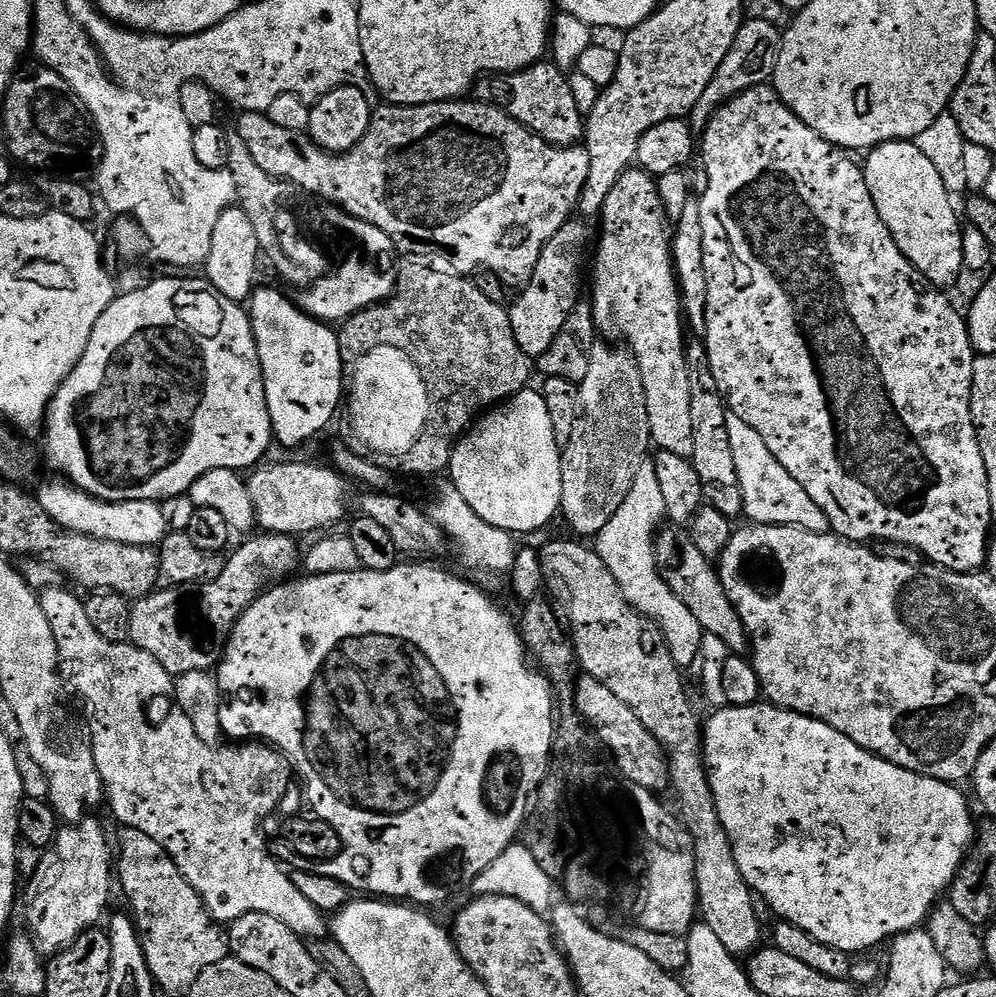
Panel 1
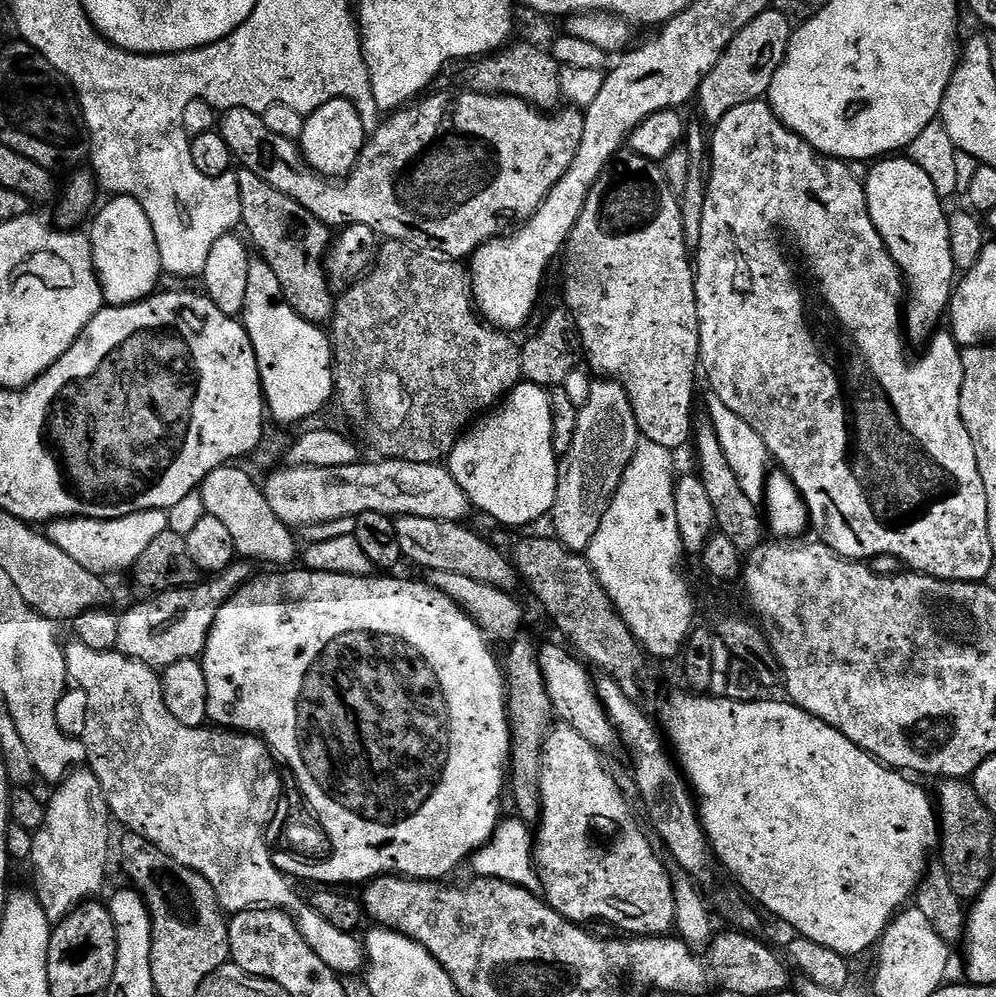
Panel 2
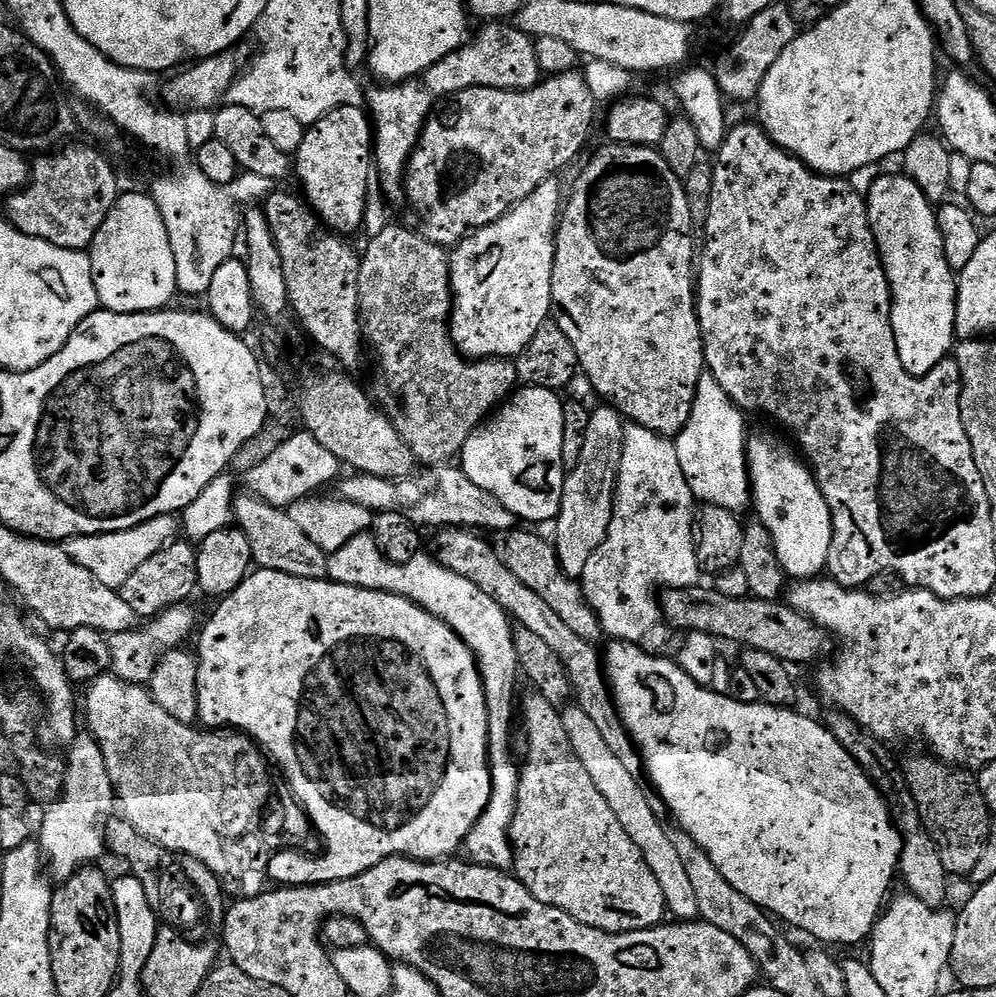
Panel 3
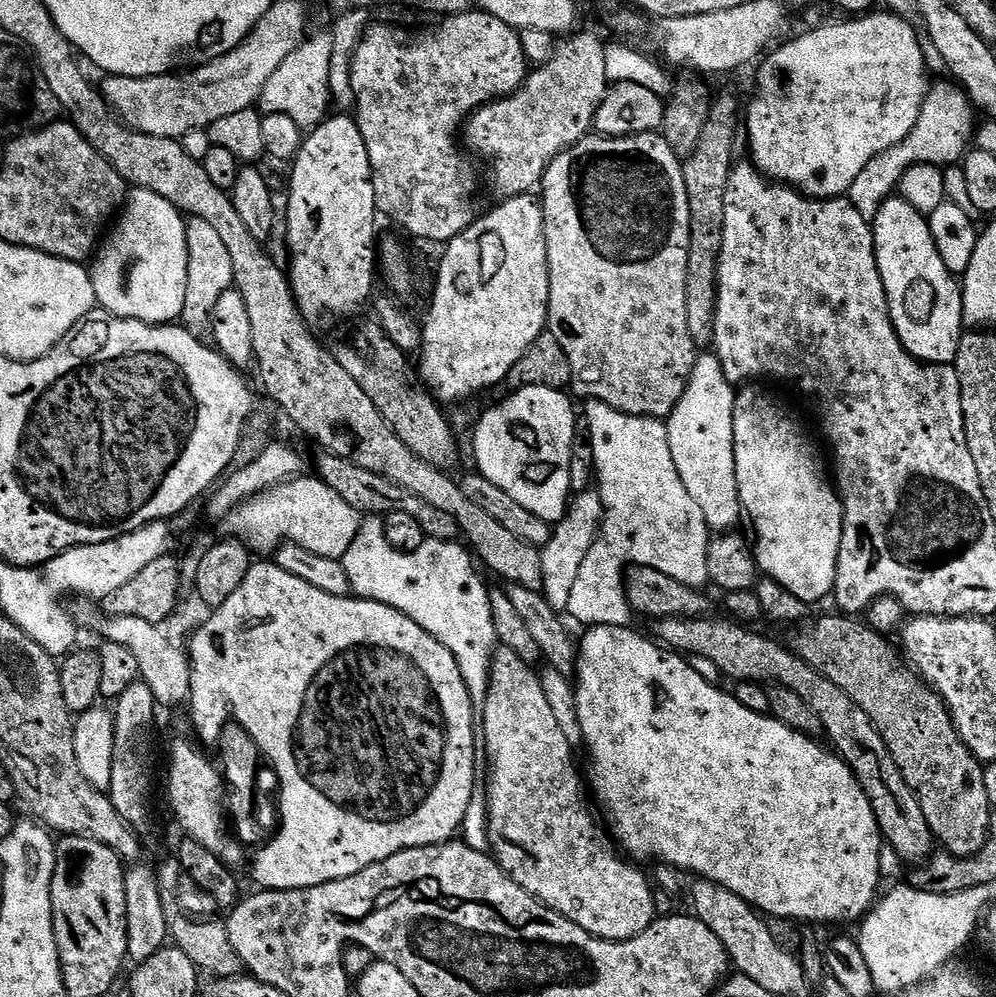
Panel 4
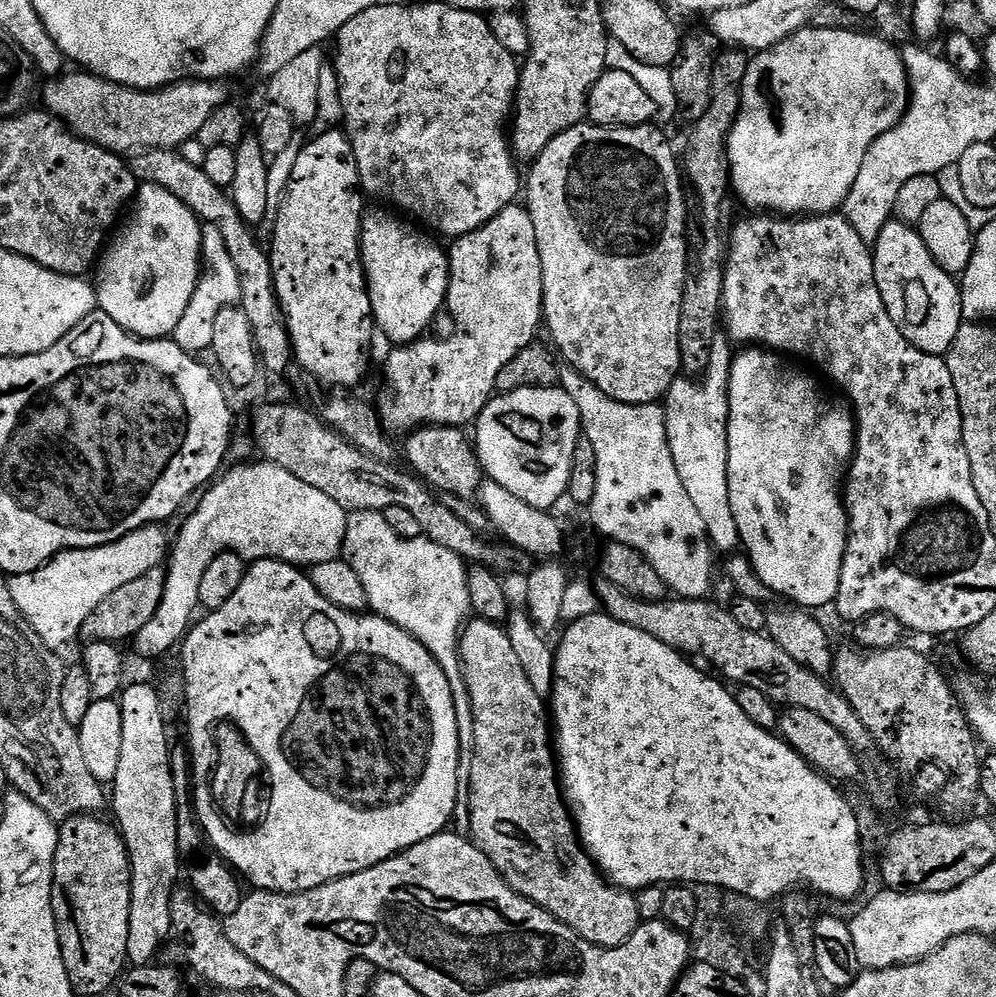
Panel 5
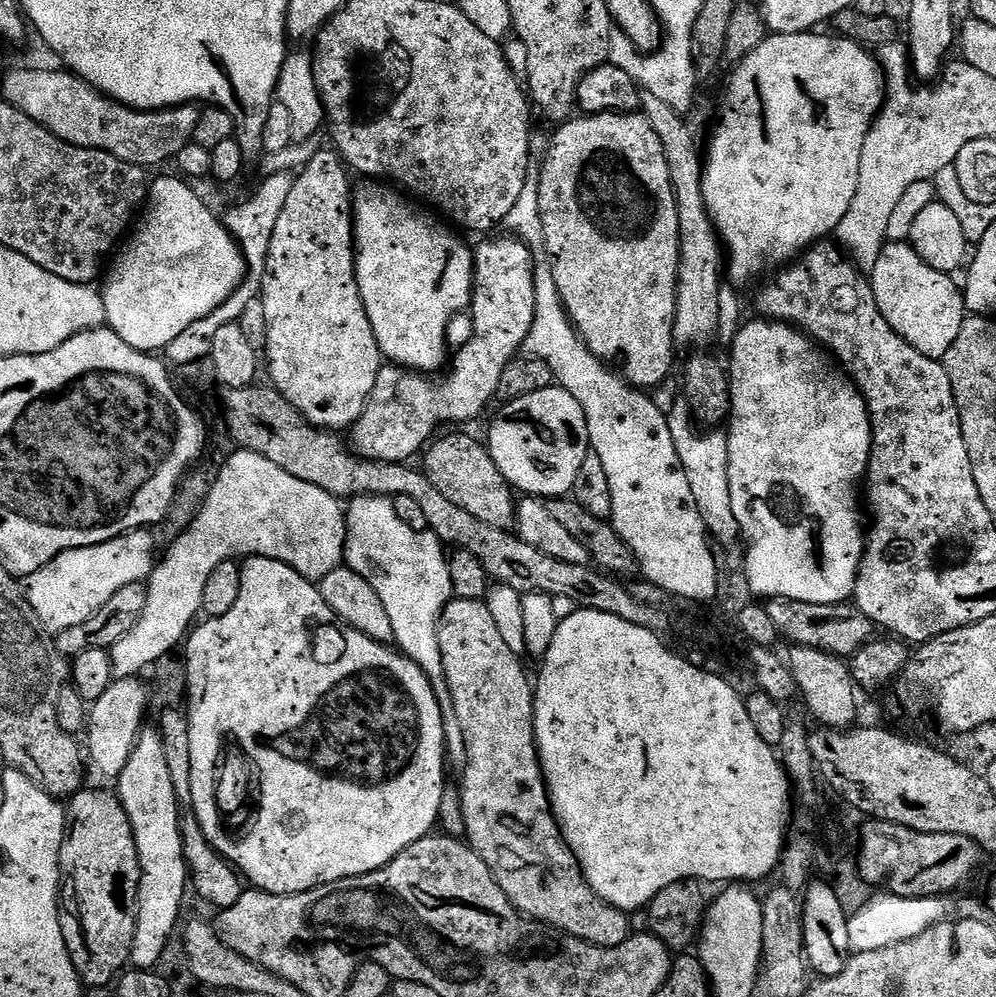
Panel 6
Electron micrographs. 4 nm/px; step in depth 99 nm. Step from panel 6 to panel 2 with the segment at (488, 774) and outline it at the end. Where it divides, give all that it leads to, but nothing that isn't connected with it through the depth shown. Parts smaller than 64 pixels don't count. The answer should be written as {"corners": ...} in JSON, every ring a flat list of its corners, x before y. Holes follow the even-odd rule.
{"corners":[[557,723,548,733,548,740,544,743,544,765,542,766,542,778,540,779,540,818,538,827,534,832,534,851,536,853,536,871,540,874,540,887,543,899,548,901,548,906,558,914,581,926,589,922,604,921,624,934,631,934,636,938,645,936,662,936,671,933,674,928,674,890,672,889,672,872,670,868,660,861,656,848,652,845,653,837,644,833,642,825,636,821,632,813,632,804,629,797,616,785,615,775,604,766,605,757,578,730,570,730,570,726]]}

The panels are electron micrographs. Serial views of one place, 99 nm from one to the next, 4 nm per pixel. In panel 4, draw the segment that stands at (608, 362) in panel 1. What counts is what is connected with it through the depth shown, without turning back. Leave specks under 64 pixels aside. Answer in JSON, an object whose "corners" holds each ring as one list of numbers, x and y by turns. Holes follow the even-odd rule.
{"corners":[[599,491,575,493,571,497,568,511,552,528,552,537,540,548,544,583,542,594,555,612,563,613,567,609,572,587,578,579,578,570,582,570,582,562,586,562,586,554,590,554,596,537,600,535,600,525,603,522,604,507,600,501]]}

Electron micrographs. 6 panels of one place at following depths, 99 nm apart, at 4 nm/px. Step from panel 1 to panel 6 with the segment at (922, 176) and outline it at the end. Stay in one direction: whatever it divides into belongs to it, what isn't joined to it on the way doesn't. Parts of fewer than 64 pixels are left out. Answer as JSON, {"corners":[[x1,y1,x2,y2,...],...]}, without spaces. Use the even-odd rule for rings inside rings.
{"corners":[[909,243,885,244,870,274,882,318,886,318,892,329,907,344,914,346,914,350,939,361,943,361,946,350,954,346,954,338,958,338,966,315,961,285,952,280,955,279,949,273,926,266]]}

